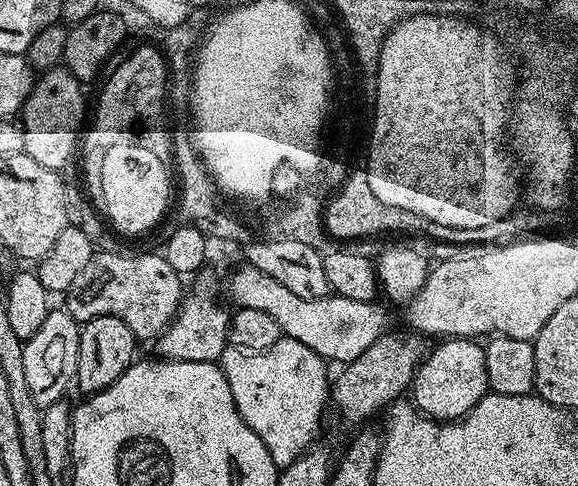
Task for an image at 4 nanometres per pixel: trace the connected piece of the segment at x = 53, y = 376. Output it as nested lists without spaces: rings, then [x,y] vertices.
[[[52,308],[47,311],[45,324],[23,342],[25,381],[35,405],[46,408],[54,402],[64,401],[66,392],[75,382],[77,356],[79,355],[80,323],[75,321],[70,309]]]

